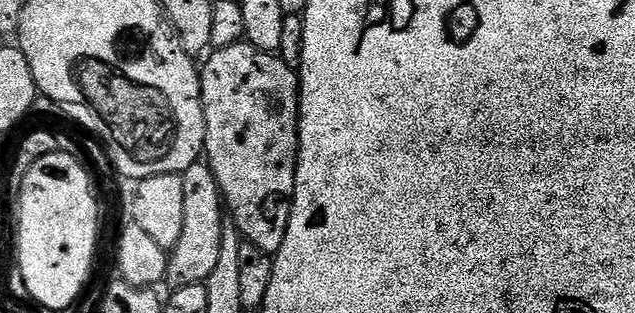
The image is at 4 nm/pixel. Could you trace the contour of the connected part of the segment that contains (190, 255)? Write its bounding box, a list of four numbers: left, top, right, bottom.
[166,160,226,287]

